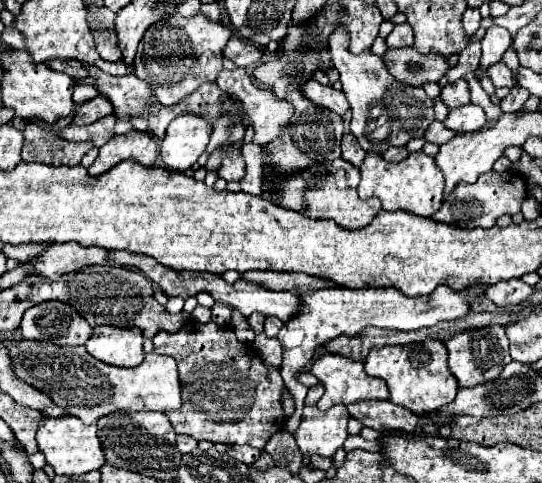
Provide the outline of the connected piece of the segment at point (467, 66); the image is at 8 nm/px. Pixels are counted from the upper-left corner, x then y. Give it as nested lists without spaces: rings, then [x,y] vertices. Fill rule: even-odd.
[[[480,41],[470,44],[459,55],[458,63],[450,68],[446,73],[446,78],[449,83],[453,83],[460,78],[464,78],[466,73],[474,72],[481,58]]]

